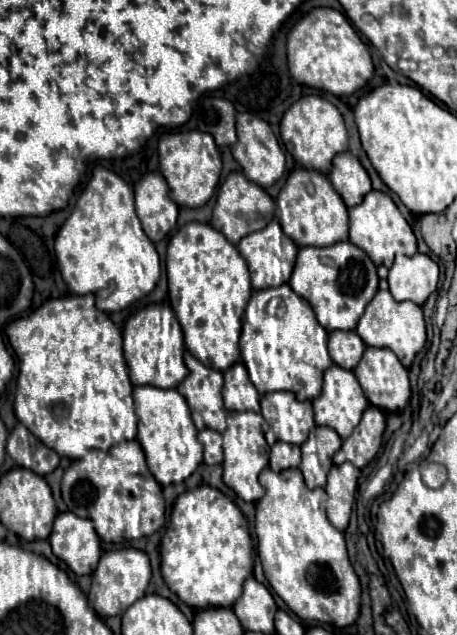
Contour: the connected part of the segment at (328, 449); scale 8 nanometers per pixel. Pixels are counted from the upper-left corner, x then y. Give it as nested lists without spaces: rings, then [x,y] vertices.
[[[316,427],[302,445],[300,471],[308,489],[326,487],[326,477],[332,467],[332,457],[340,449],[342,439],[330,427]]]

